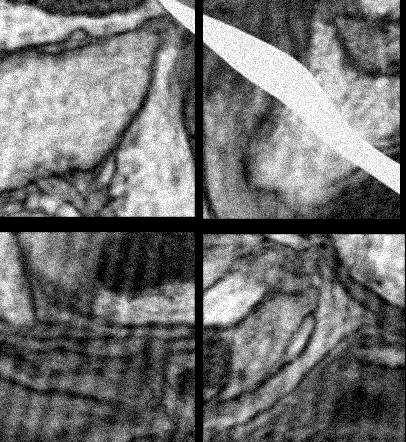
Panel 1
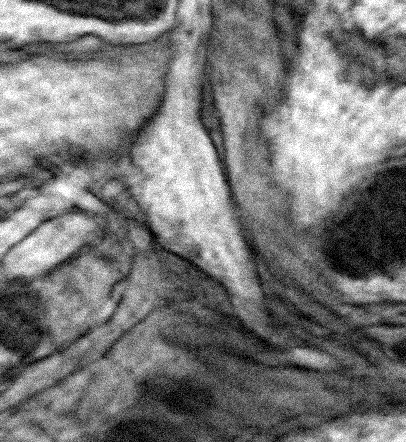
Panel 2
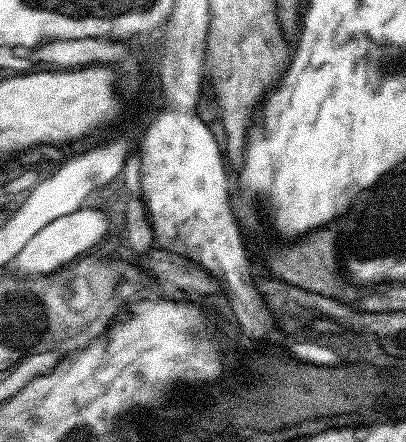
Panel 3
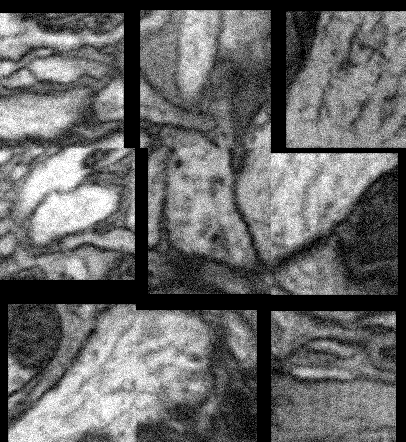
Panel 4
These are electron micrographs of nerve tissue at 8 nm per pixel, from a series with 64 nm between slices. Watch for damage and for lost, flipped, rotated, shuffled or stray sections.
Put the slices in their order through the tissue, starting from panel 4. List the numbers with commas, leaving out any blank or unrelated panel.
4, 3, 2, 1

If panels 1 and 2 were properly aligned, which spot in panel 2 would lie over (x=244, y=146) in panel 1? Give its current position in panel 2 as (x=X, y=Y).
(x=266, y=128)

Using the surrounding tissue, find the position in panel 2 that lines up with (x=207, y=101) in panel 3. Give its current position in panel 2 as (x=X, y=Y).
(x=207, y=106)

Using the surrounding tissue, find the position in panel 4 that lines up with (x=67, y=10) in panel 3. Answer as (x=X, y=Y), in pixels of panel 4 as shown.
(x=54, y=26)

